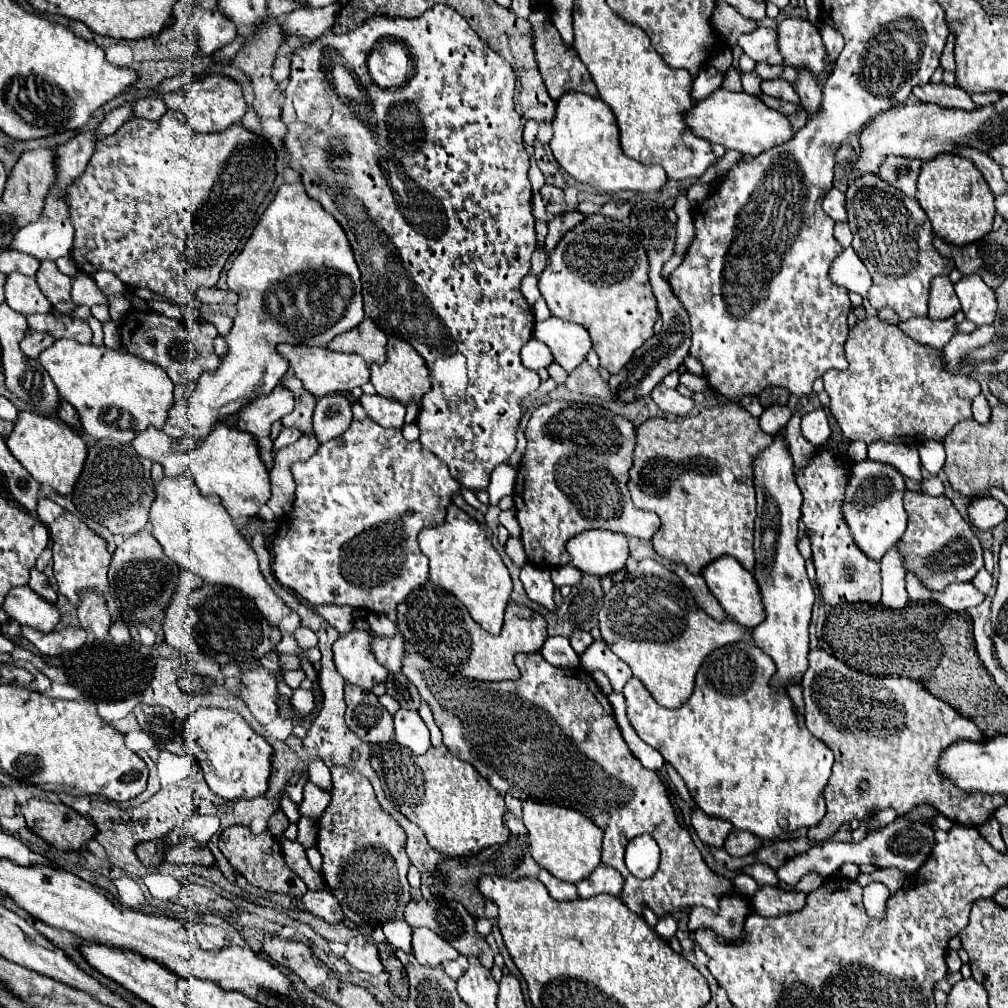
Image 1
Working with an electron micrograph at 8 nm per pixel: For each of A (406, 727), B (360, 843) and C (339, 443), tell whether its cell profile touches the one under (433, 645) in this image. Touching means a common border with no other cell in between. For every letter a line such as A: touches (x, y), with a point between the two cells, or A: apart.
A: apart
B: apart
C: touches (409, 593)

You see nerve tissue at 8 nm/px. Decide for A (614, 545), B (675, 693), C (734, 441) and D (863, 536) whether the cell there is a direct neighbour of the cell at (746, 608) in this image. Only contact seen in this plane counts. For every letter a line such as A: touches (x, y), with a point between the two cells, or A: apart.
A: apart
B: touches (737, 622)
C: touches (726, 555)
D: apart

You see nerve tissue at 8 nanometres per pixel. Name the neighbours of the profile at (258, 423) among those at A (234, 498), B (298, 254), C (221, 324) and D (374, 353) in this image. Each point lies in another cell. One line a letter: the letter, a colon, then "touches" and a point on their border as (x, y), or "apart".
A: touches (256, 446)
B: touches (257, 398)
C: apart
D: apart

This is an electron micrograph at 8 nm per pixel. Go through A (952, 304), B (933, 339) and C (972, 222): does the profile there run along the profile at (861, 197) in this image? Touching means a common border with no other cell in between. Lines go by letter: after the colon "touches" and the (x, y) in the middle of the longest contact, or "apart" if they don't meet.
A: touches (929, 290)
B: touches (913, 317)
C: touches (927, 215)

